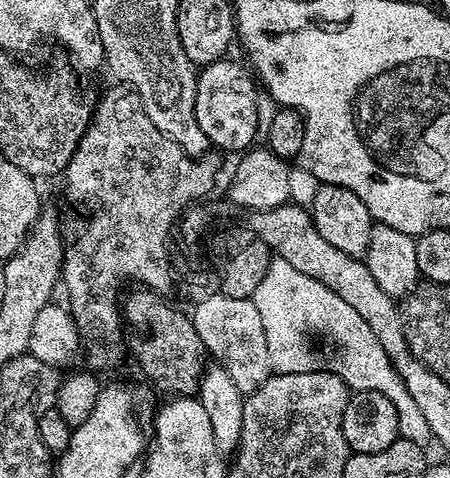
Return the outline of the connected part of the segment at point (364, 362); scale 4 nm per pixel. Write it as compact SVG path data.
M274 258L251 299L263 321L263 334L267 334L269 366L274 373L299 374L314 371L309 335L314 332L317 336L326 336L337 347L336 367L349 389L353 392L378 392L390 400L399 418L400 439L415 442L415 446L424 449L434 443L427 418L423 418L415 398L407 394L407 386L403 386L403 378L399 378L391 358L387 358L383 346L379 346L379 338L371 334L371 326L367 326L365 319L352 306L347 306L347 302L343 302L335 290L327 290L323 282L315 282L315 278L295 270L291 262Z

